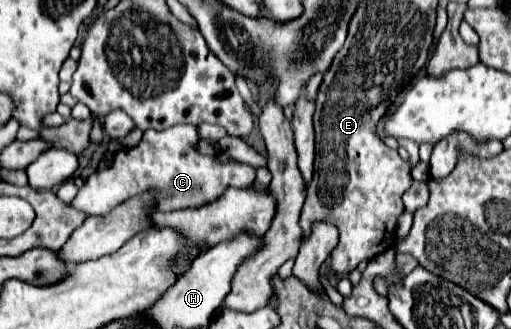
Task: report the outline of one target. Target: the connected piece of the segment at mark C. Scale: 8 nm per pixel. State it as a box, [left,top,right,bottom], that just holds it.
[72,124,256,216]

